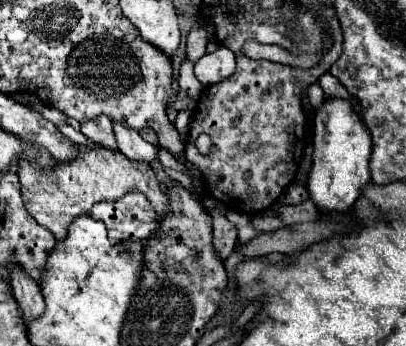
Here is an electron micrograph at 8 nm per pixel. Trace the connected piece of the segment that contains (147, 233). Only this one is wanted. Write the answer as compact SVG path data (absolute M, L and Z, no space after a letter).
M128 193L116 203L102 201L100 205L94 205L90 213L92 219L104 221L112 243L124 239L150 239L152 233L160 229L160 225L152 221L154 215L156 213L152 213L152 207L142 193Z

